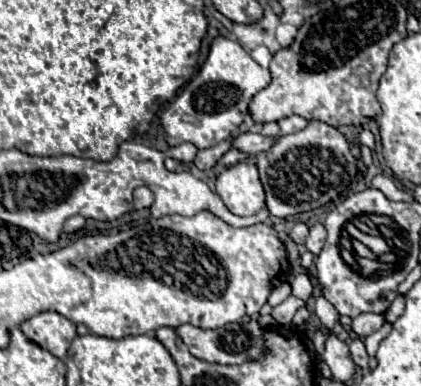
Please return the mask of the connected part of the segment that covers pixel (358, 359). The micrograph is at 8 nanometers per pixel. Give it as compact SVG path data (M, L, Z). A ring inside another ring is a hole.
M360 338L350 342L350 354L352 354L352 360L356 362L356 366L360 366L362 370L368 370L368 354L366 354L364 342Z

